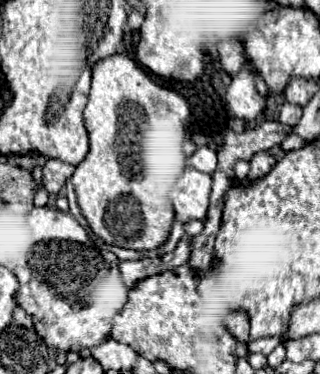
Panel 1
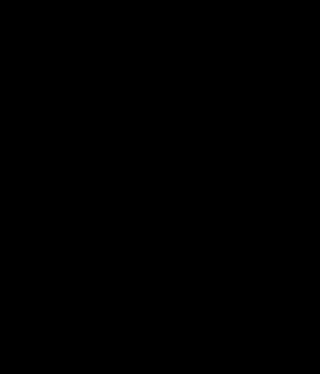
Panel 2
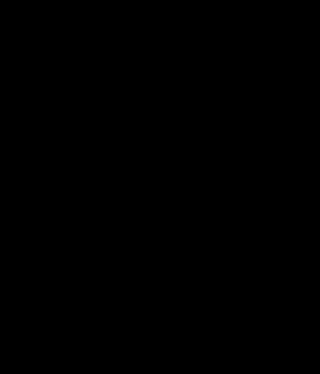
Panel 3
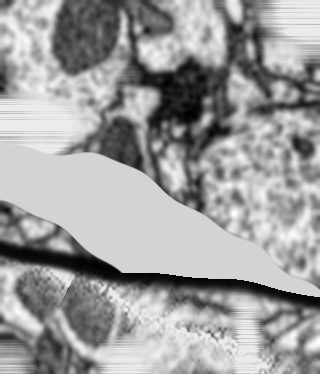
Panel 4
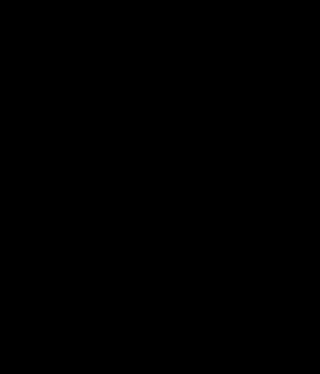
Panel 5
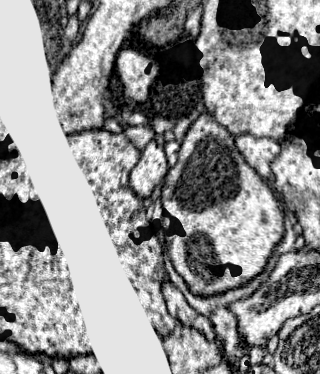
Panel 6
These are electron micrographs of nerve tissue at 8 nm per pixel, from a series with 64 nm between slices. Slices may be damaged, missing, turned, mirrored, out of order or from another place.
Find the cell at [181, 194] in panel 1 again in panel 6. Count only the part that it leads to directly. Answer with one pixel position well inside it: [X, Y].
[149, 171]

